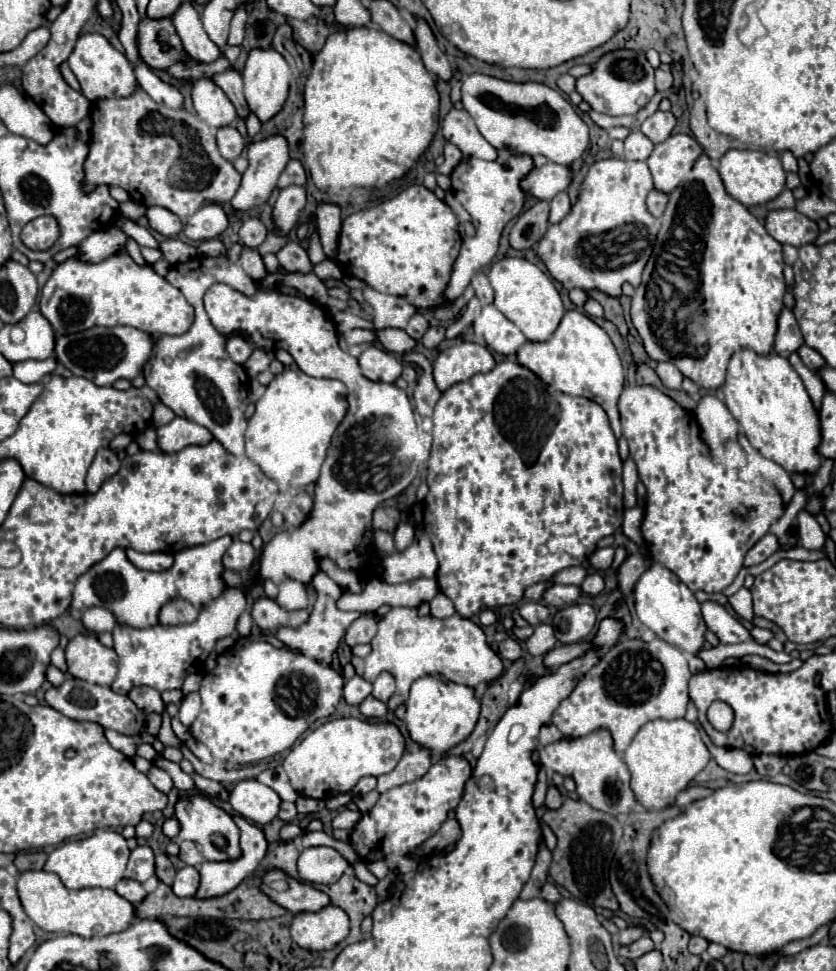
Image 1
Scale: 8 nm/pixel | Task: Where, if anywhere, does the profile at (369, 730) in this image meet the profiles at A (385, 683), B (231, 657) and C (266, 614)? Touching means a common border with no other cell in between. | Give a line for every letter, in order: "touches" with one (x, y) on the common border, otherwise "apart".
A: apart
B: touches (296, 743)
C: apart

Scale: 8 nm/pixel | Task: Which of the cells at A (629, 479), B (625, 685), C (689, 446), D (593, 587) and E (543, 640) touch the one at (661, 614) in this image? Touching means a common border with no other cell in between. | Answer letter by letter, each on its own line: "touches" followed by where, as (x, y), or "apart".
A: apart
B: touches (668, 643)
C: touches (675, 574)
D: apart
E: apart

